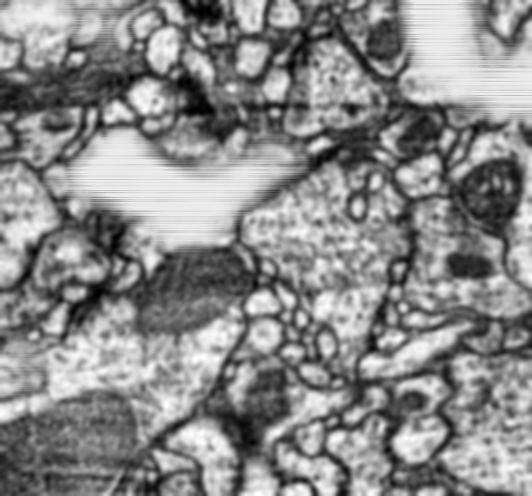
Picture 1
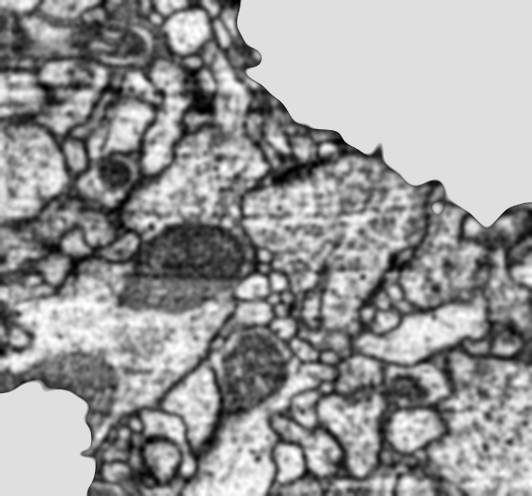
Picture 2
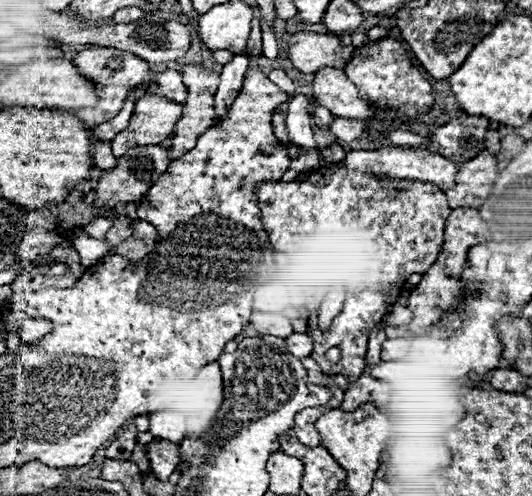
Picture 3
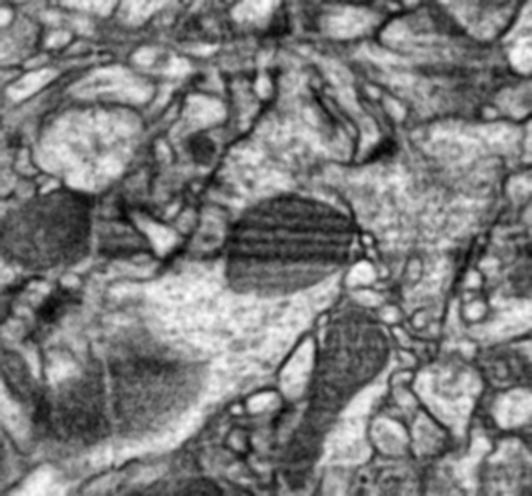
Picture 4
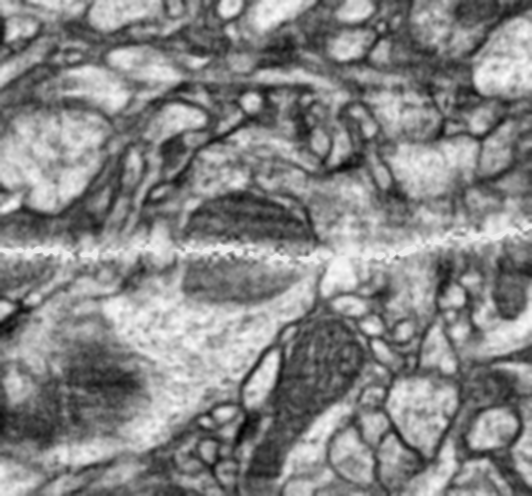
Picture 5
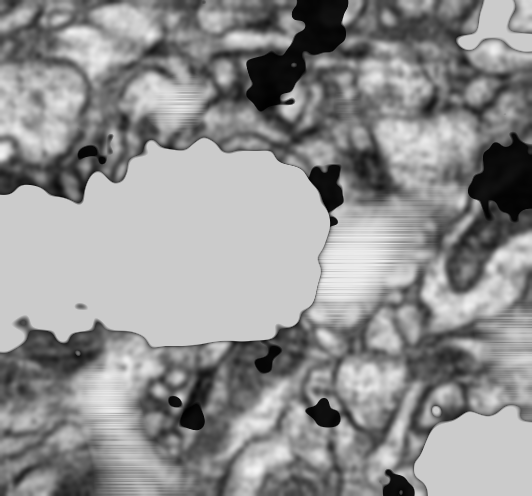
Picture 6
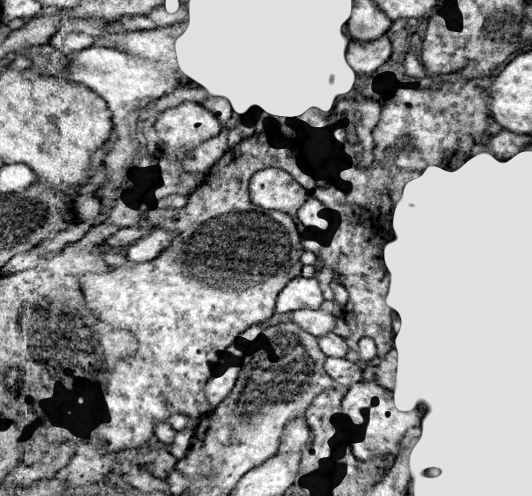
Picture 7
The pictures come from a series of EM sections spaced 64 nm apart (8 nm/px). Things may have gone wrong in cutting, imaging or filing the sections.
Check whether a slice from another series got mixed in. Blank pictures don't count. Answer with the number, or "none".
none

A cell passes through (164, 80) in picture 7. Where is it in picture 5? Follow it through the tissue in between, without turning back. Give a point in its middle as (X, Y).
(100, 87)

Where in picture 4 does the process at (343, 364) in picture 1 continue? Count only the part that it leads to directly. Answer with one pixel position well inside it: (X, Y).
(409, 214)

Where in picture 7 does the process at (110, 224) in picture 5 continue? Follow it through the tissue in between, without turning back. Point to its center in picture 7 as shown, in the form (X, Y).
(36, 318)

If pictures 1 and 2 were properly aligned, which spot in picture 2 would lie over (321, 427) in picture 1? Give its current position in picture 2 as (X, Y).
(312, 396)

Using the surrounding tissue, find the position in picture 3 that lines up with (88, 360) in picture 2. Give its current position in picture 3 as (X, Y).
(100, 356)

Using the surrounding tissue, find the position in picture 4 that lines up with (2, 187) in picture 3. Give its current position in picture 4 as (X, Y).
(64, 183)

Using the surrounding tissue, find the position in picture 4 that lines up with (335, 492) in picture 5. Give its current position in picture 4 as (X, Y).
(376, 468)

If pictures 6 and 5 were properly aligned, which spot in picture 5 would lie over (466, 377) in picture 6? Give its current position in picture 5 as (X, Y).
(521, 400)

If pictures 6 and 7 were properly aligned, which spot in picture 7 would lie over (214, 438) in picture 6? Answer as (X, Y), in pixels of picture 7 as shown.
(212, 474)

